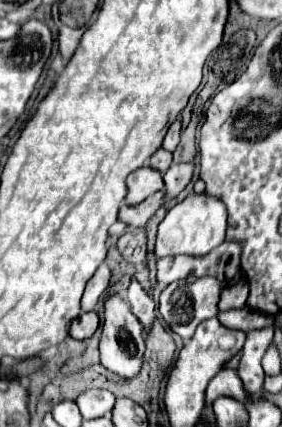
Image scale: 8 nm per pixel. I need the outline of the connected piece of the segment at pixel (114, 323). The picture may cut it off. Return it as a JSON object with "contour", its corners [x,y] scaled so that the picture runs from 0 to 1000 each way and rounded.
{"contour":[[[383,691],[376,696],[376,728],[369,728],[369,766],[355,789],[355,845],[376,864],[397,874],[468,888],[482,874],[496,874],[504,841],[511,841],[511,789],[504,789],[504,761],[461,728],[461,714],[426,691]]]}

